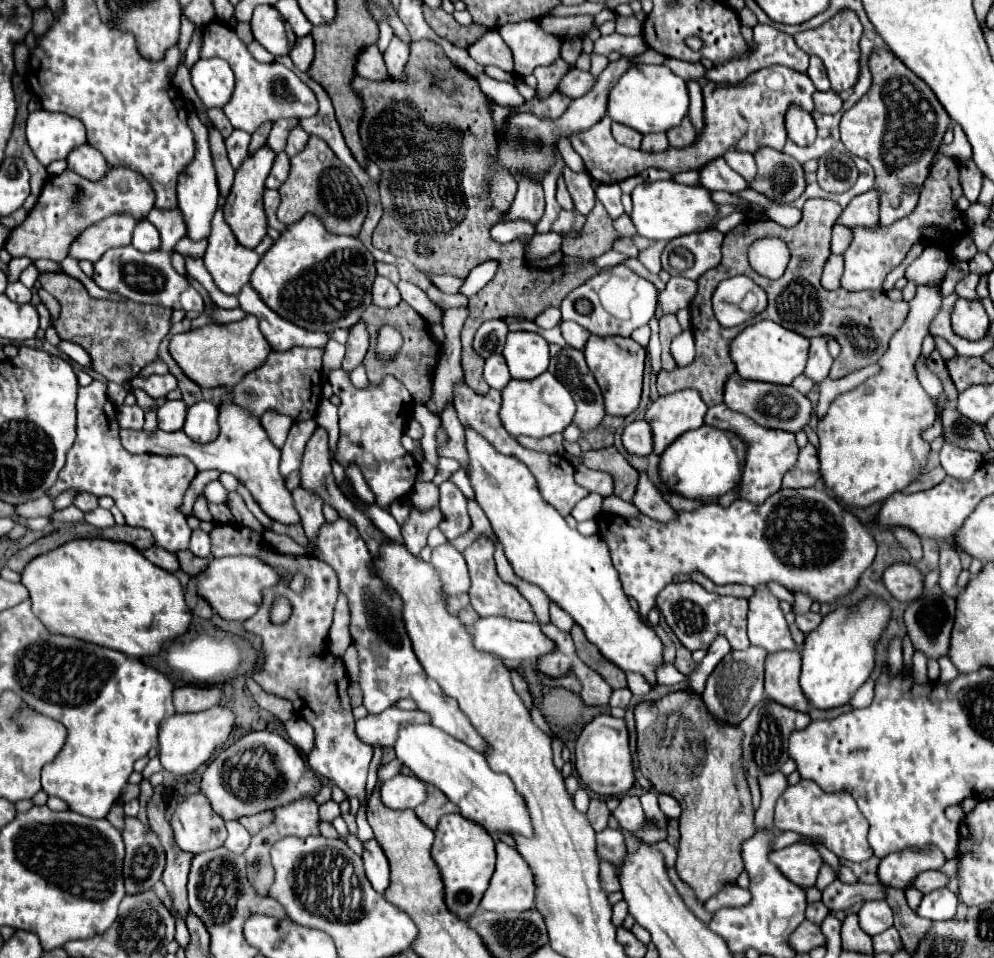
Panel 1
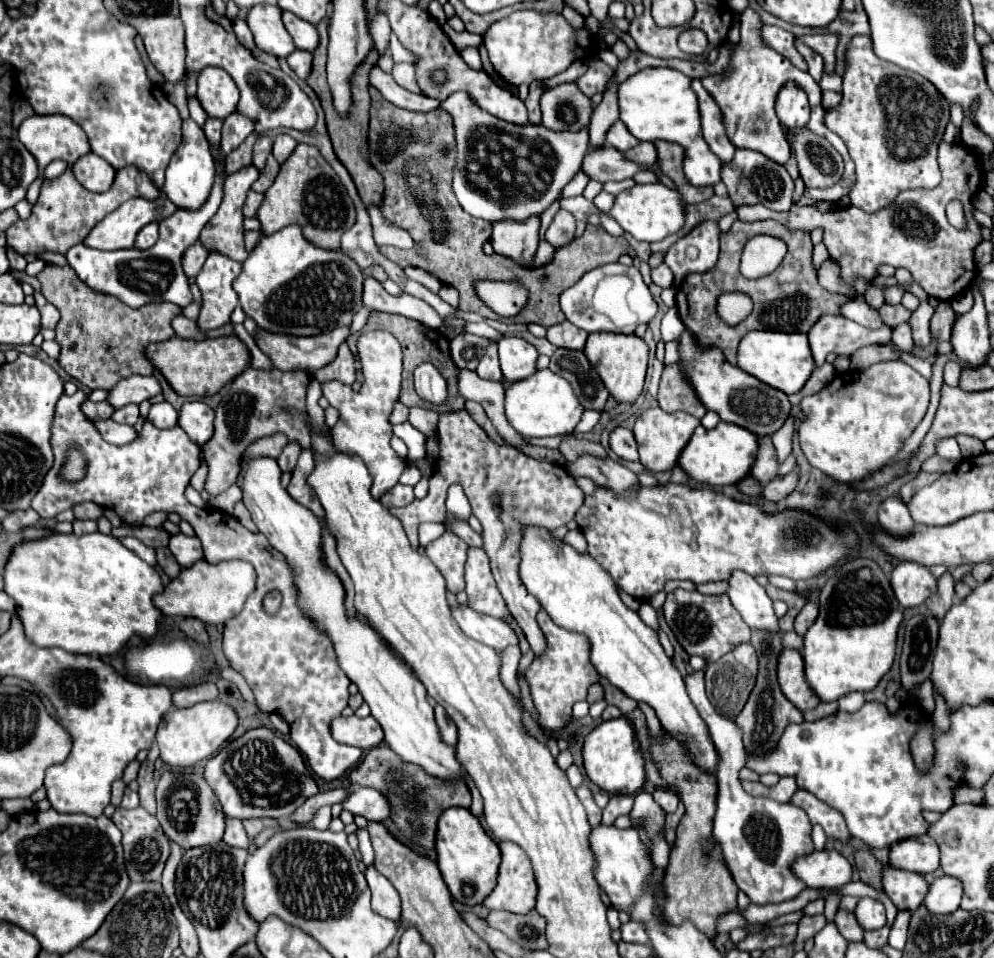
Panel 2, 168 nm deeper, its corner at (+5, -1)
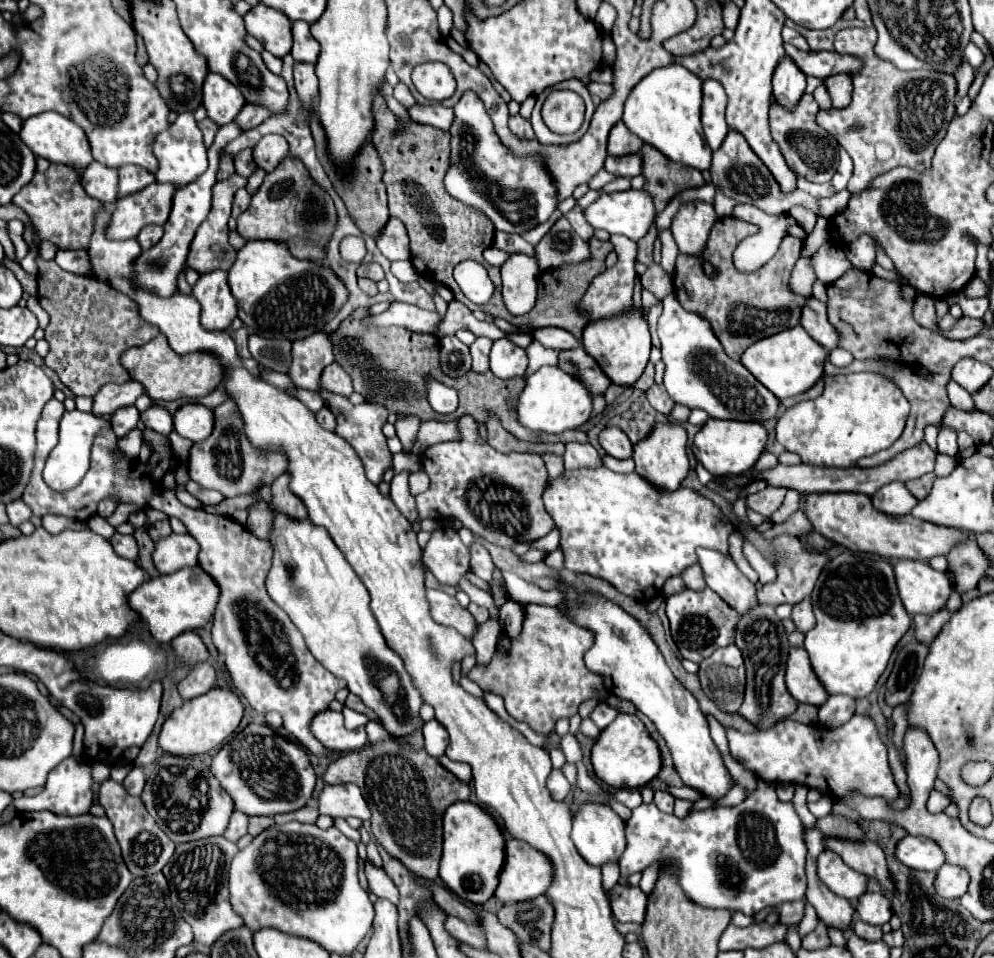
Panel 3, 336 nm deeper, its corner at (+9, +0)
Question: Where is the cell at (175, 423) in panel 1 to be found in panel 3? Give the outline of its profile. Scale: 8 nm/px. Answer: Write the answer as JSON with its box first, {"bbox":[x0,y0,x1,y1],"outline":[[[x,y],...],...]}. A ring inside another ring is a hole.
{"bbox":[140,404,172,436],"outline":[[[152,404],[148,410],[144,410],[140,414],[140,420],[144,422],[146,428],[156,430],[158,434],[168,436],[172,432],[172,416],[170,416],[170,412],[166,408],[162,408],[158,404]]]}

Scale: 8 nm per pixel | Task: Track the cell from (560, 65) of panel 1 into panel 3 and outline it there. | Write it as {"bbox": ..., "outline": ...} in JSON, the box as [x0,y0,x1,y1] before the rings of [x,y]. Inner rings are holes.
{"bbox":[510,114,534,138],"outline":[[[514,114],[510,116],[510,130],[522,138],[534,138],[534,130],[532,130],[532,124],[528,118],[524,118],[522,114]]]}

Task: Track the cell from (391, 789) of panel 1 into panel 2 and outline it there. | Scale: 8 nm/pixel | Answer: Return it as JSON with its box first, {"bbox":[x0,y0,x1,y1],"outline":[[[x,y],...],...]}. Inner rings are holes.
{"bbox":[342,787,390,821],"outline":[[[354,787],[342,801],[342,809],[362,815],[368,821],[382,821],[390,815],[390,805],[386,805],[386,799],[370,787]]]}

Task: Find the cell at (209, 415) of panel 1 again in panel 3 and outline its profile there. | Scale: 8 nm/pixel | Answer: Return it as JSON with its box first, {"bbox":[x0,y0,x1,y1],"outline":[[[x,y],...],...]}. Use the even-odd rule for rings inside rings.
{"bbox":[174,404,212,442],"outline":[[[184,404],[176,414],[174,414],[174,430],[192,440],[192,442],[200,442],[206,440],[212,434],[212,410],[208,410],[202,404]]]}

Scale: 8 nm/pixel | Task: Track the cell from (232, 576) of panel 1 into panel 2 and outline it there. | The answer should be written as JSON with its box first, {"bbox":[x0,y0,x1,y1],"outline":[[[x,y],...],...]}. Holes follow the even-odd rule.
{"bbox":[152,559,256,625],"outline":[[[204,559],[180,571],[176,579],[172,579],[160,595],[152,597],[156,609],[166,617],[194,617],[206,625],[218,625],[228,621],[230,617],[242,611],[246,597],[256,587],[256,571],[246,561],[220,561],[208,563]]]}

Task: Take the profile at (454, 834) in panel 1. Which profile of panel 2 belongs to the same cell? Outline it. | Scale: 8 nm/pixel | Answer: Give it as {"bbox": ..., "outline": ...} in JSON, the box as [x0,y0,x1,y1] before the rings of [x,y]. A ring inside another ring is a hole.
{"bbox":[436,807,502,907],"outline":[[[450,807],[438,819],[438,837],[436,837],[436,855],[440,873],[452,893],[452,897],[466,905],[474,907],[482,903],[488,893],[492,893],[498,877],[498,867],[502,853],[498,843],[484,831],[480,821],[464,807]]]}

